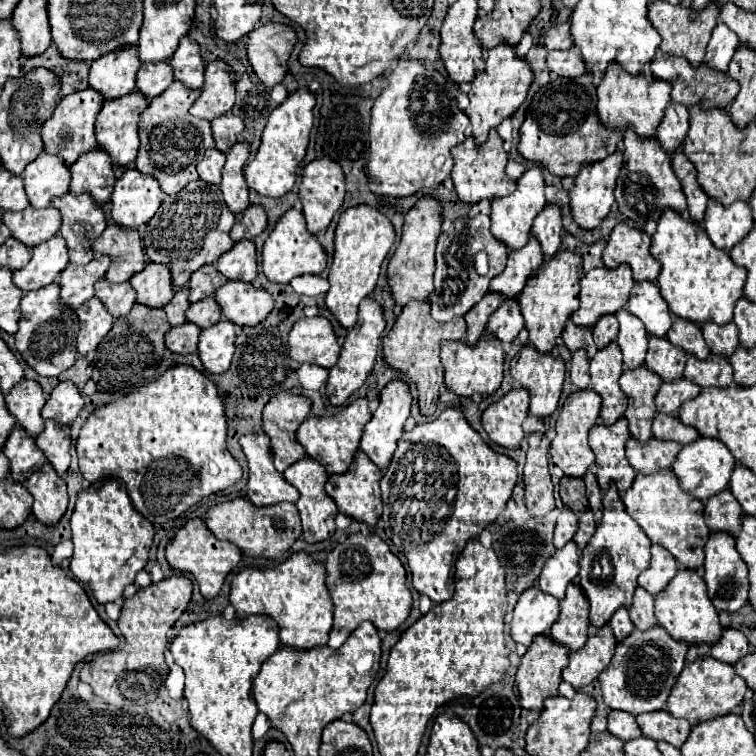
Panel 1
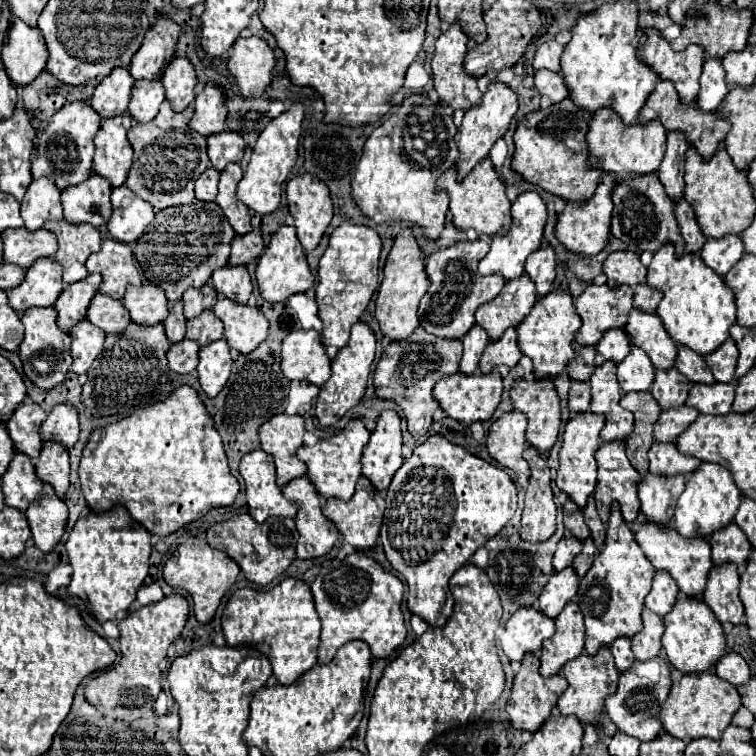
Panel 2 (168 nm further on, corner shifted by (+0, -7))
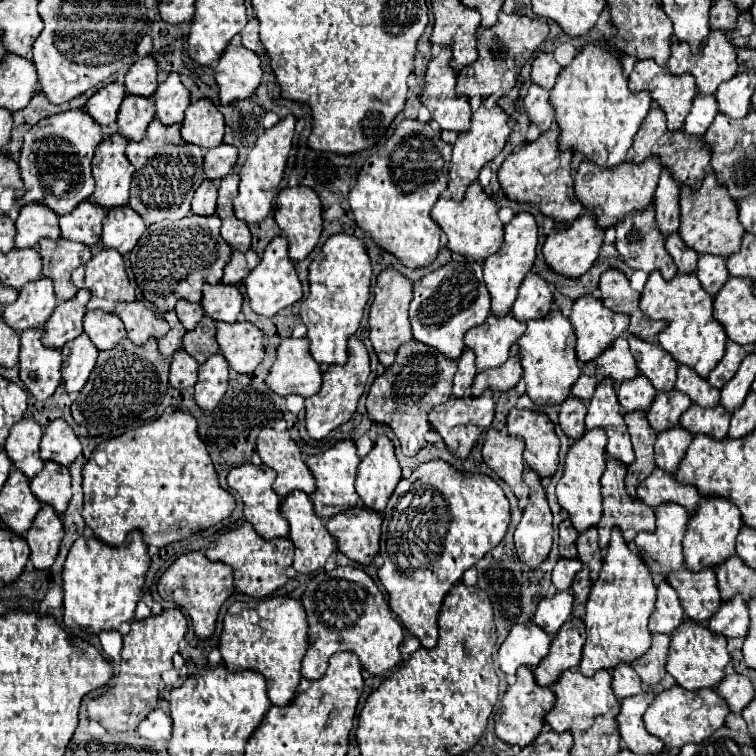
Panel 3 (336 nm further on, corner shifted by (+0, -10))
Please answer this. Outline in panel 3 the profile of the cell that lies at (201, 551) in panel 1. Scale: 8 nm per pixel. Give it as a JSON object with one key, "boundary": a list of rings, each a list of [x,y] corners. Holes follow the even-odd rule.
{"boundary":[[[187,552],[179,556],[159,578],[157,592],[163,600],[175,602],[191,616],[191,624],[197,638],[209,638],[215,632],[215,622],[223,602],[235,592],[233,568],[219,562],[209,562],[201,552]]]}

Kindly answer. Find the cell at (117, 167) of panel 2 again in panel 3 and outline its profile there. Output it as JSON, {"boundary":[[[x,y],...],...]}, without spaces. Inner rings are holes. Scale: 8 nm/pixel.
{"boundary":[[[119,134],[101,142],[93,160],[95,194],[93,204],[103,208],[117,208],[129,204],[129,184],[133,170],[125,156],[127,140]]]}

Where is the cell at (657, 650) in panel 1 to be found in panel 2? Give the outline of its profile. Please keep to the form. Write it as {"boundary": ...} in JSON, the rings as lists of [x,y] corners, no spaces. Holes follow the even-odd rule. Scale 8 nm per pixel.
{"boundary":[[[655,657],[647,661],[635,661],[635,665],[623,673],[619,673],[619,687],[613,695],[605,699],[605,713],[611,717],[611,721],[617,725],[619,731],[633,735],[641,741],[655,739],[663,725],[659,723],[659,711],[671,691],[671,663]]]}

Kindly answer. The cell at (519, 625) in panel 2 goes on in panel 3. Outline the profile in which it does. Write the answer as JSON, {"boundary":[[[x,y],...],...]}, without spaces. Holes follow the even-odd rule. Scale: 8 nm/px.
{"boundary":[[[517,624],[511,628],[509,636],[497,652],[499,668],[509,676],[515,674],[519,666],[535,668],[549,652],[551,638],[535,624]]]}

